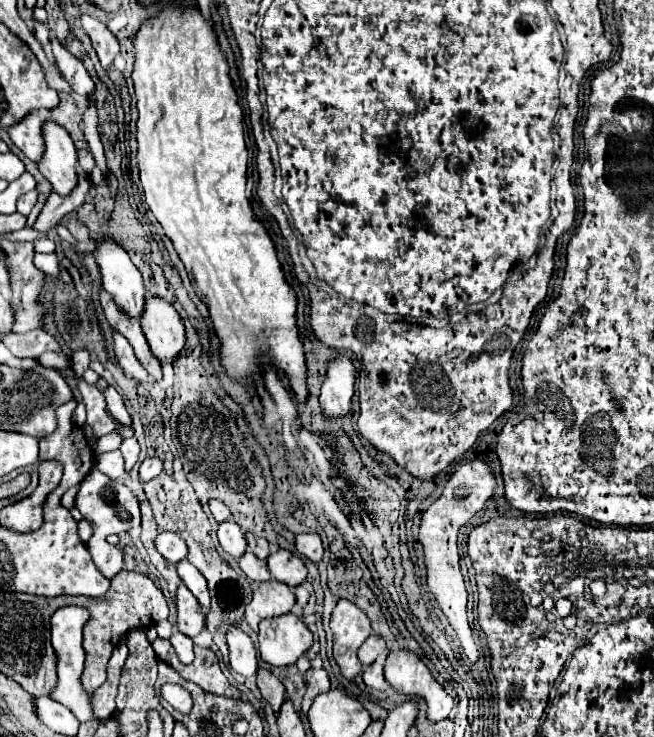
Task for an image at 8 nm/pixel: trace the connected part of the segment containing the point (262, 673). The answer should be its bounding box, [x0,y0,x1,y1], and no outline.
[257,667,285,711]

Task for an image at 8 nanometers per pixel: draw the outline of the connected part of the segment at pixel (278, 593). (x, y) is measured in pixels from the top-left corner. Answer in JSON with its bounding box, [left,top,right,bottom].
[245,581,295,631]

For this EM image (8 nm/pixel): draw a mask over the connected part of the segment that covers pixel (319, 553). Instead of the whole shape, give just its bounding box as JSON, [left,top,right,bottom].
[295,535,323,563]

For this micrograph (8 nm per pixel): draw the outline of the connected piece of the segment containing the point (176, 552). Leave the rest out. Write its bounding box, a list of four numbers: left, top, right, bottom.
[155,533,187,563]

